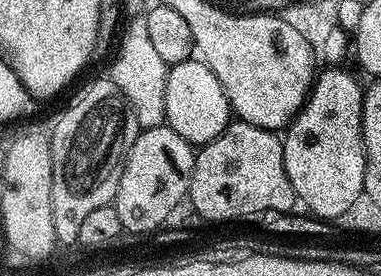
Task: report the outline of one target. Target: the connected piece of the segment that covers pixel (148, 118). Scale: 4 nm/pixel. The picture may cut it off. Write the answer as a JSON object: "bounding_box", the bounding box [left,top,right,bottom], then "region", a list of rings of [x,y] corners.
{"bounding_box":[108,17,168,130],"region":[[[138,17],[134,19],[126,27],[126,32],[121,32],[120,41],[122,44],[118,47],[118,56],[114,59],[114,65],[111,71],[108,71],[108,77],[122,91],[126,99],[130,100],[130,105],[137,113],[137,121],[139,128],[146,130],[148,128],[161,127],[165,124],[166,118],[166,72],[168,65],[164,61],[160,61],[160,57],[156,54],[156,48],[152,46],[152,41],[148,37],[148,25],[145,18]]]}

